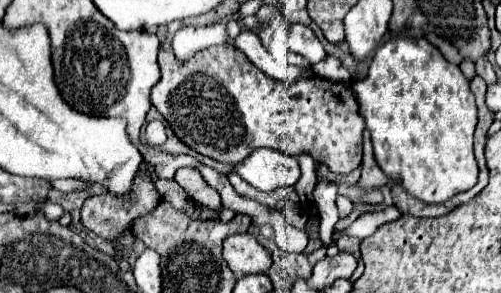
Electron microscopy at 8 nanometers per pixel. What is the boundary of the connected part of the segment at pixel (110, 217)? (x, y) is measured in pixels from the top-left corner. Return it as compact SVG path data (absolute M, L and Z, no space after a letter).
M140 173L134 181L134 187L132 187L132 193L130 195L124 195L124 197L112 197L108 193L102 193L102 195L96 195L96 197L88 197L82 205L82 211L80 211L80 221L82 225L100 235L102 239L110 241L110 243L116 243L118 237L128 229L132 227L132 223L138 219L138 217L146 217L148 213L152 213L152 209L156 209L156 205L160 203L160 195L156 193L154 185L152 185L152 179L148 173Z

